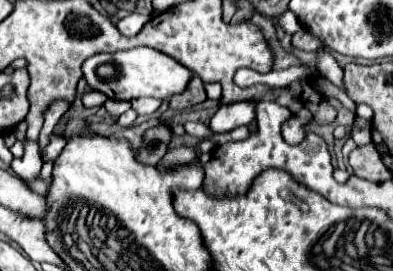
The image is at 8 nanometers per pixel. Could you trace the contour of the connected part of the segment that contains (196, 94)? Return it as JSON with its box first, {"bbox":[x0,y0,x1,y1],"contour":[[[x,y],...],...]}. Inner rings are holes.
{"bbox":[169,76,207,110],"contour":[[[193,76],[191,84],[187,86],[187,92],[179,94],[179,96],[173,96],[169,100],[169,108],[173,110],[183,110],[183,108],[193,108],[201,102],[207,100],[207,94],[205,94],[205,88],[203,88],[203,82],[199,80],[199,76]]]}

